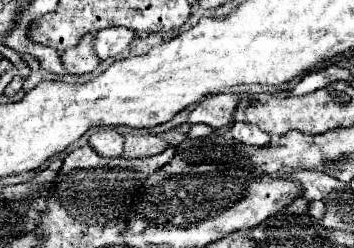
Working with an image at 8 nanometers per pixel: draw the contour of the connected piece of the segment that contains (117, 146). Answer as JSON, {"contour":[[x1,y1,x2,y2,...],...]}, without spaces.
{"contour":[[100,129,90,137,90,147,102,157,120,157,124,151,124,137,116,129]]}

